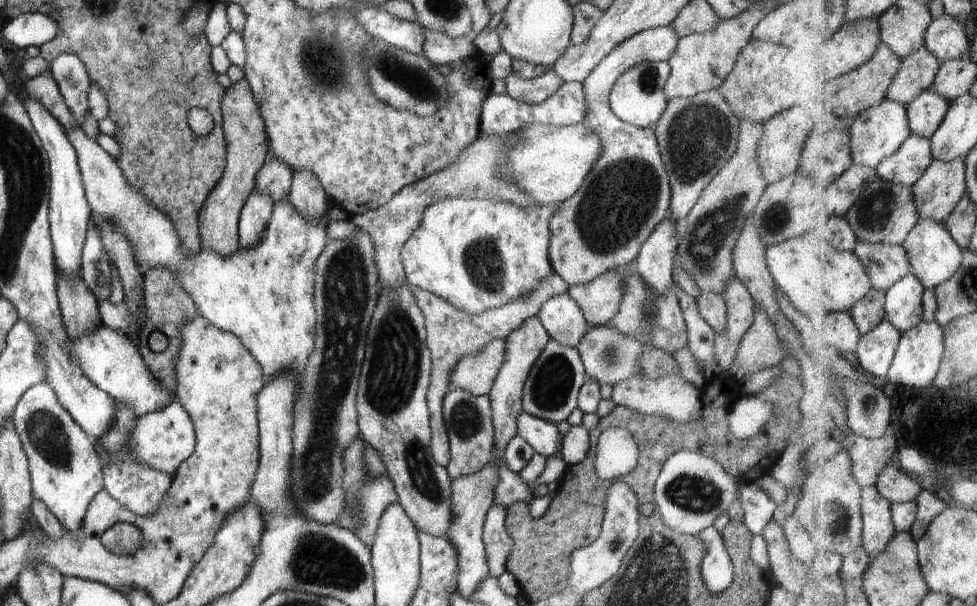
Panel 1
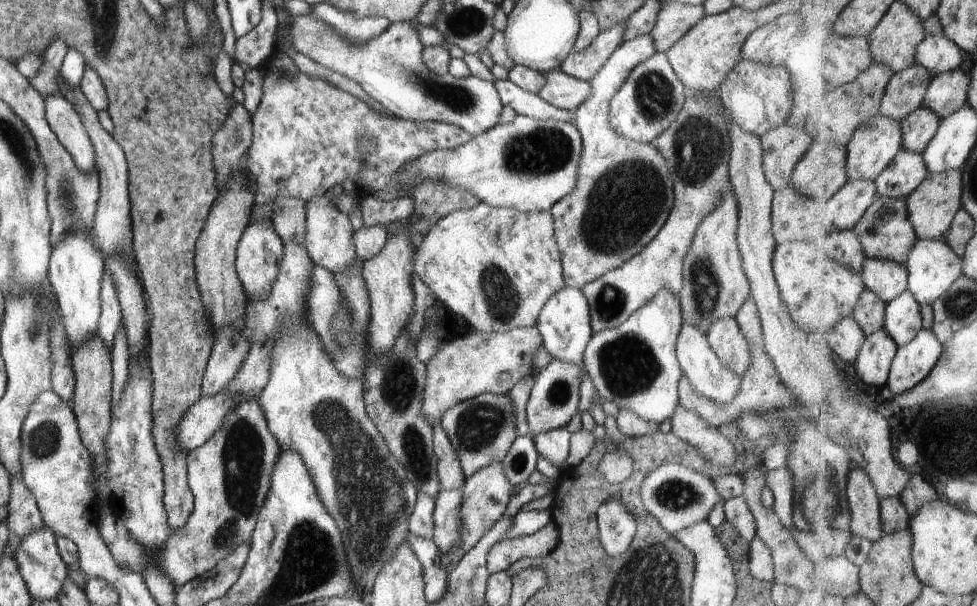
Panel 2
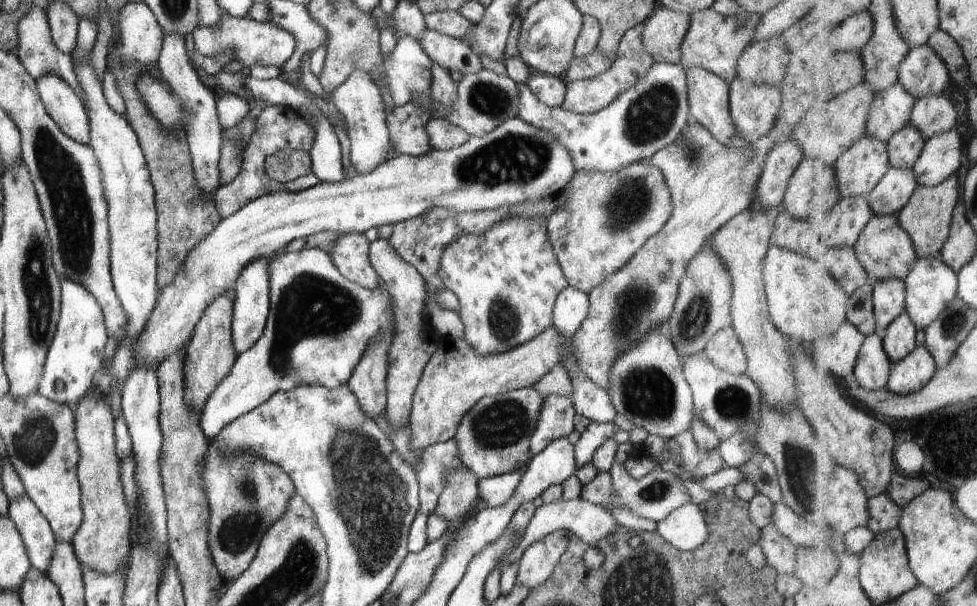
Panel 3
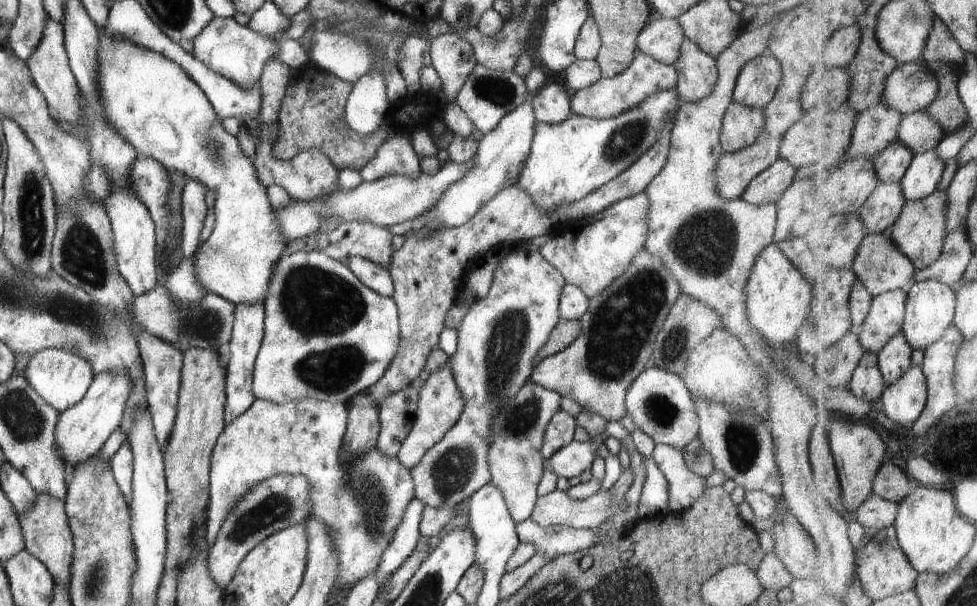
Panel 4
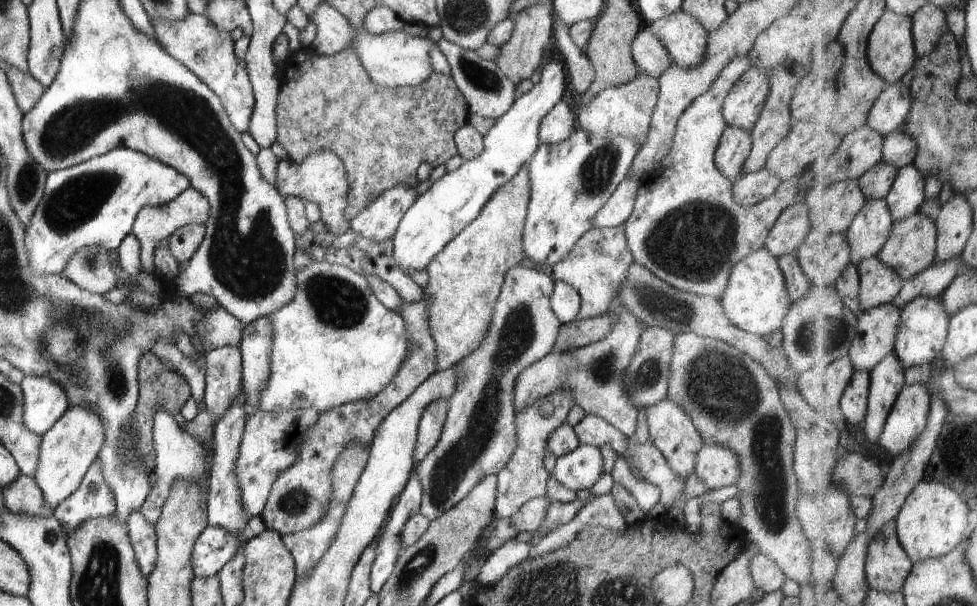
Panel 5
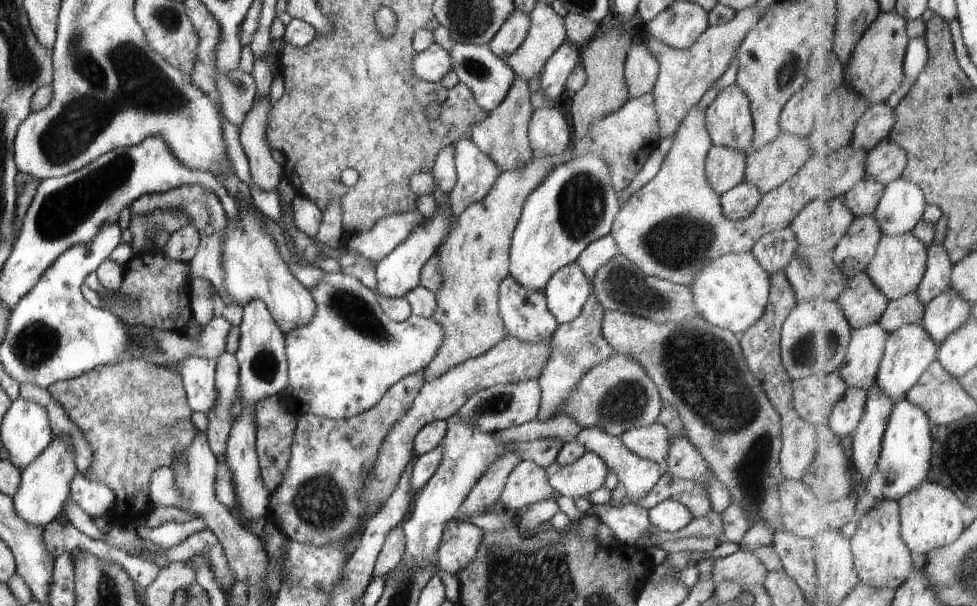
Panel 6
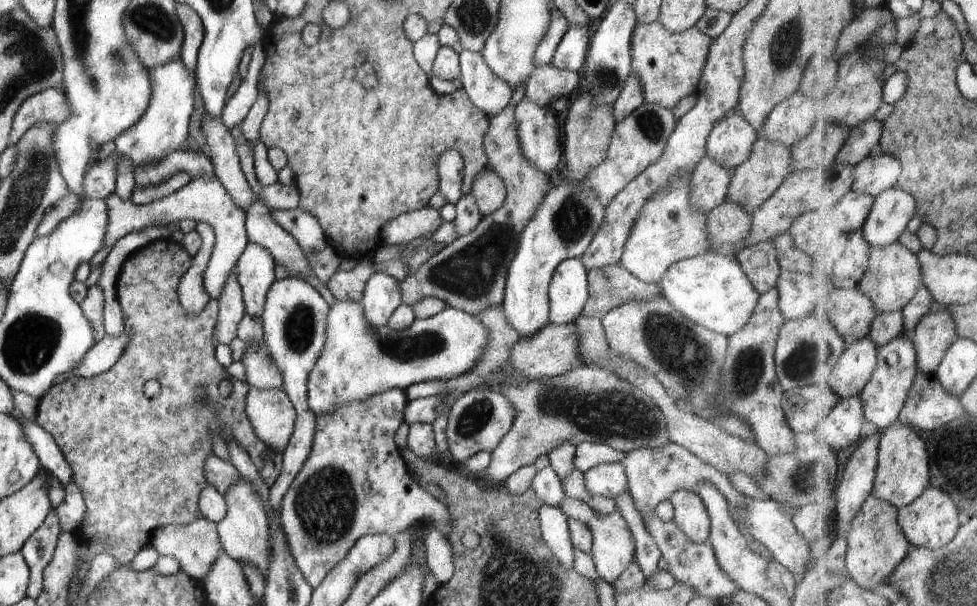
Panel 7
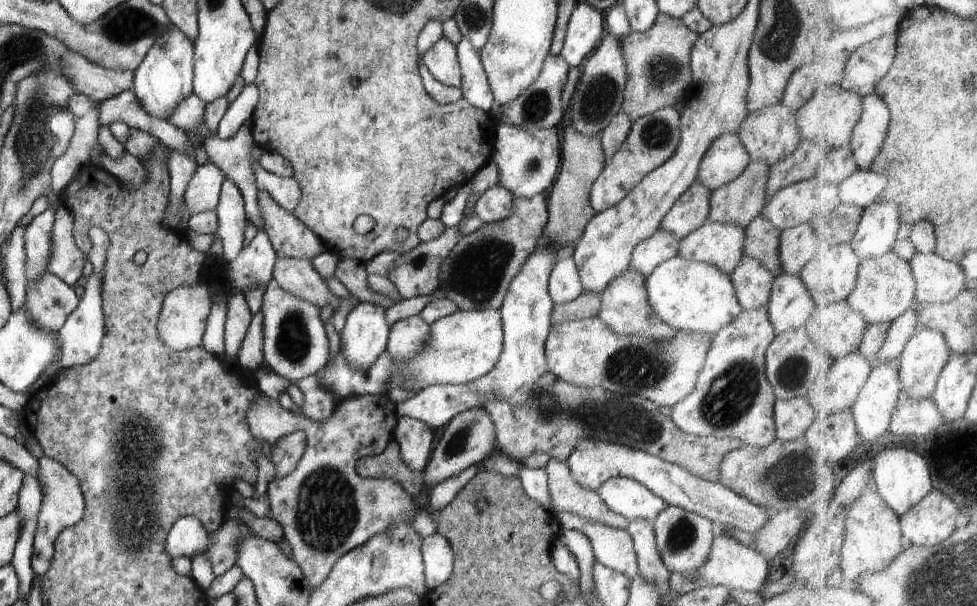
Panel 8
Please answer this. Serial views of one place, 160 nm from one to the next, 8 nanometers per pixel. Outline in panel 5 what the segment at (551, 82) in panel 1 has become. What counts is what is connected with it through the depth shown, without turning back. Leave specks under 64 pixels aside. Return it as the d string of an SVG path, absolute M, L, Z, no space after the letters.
M640 73L630 82L608 87L598 93L590 102L581 105L580 114L576 117L576 128L588 131L600 138L623 136L631 138L640 147L646 142L651 114L657 103L659 84L658 77Z

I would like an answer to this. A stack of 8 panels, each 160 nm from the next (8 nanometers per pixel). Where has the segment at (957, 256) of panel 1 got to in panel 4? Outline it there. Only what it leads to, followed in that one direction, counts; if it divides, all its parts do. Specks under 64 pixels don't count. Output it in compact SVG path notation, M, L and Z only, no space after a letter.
M938 279L914 282L907 298L907 313L903 333L910 344L918 350L928 350L946 336L957 318L957 289Z

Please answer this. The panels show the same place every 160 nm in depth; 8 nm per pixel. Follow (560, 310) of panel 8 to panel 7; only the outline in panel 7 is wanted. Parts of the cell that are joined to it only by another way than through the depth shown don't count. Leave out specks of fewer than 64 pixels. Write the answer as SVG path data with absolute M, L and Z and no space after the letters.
M620 262L588 272L589 297L581 316L601 320L620 303L662 297L657 284L648 284L630 274Z

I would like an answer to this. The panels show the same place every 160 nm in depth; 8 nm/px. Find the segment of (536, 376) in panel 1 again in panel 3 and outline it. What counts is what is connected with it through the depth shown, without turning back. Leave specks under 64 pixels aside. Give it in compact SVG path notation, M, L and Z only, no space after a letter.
M544 394L536 430L530 439L532 456L540 454L551 442L566 439L575 430L573 402L560 394Z

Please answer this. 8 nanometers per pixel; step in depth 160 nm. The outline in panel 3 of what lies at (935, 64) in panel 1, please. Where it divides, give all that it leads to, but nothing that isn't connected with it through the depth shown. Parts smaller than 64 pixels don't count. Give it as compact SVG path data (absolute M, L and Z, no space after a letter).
M905 84L878 93L869 114L867 136L889 143L896 133L911 124L917 96Z

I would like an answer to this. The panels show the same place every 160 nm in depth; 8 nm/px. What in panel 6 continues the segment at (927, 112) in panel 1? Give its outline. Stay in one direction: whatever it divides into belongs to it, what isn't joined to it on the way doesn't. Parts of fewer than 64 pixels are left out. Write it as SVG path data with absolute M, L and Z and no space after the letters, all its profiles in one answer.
M866 178L844 196L845 203L856 218L874 217L885 190L885 184Z

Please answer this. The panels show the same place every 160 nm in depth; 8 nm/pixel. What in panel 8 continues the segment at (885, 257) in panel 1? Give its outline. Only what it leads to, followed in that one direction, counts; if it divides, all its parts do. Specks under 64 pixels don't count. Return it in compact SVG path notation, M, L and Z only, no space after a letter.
M860 352L835 361L829 380L815 381L805 398L821 416L846 412L856 405L873 372L870 360Z

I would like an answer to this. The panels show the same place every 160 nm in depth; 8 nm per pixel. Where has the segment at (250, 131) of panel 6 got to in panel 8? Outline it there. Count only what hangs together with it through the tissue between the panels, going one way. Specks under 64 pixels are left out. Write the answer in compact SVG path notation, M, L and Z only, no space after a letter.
M276 258L272 277L279 286L286 289L286 292L306 298L308 302L312 302L320 308L332 306L332 310L338 312L338 308L342 304L326 286L326 282L320 277L320 274L312 268L310 260L306 260L306 258L301 260Z

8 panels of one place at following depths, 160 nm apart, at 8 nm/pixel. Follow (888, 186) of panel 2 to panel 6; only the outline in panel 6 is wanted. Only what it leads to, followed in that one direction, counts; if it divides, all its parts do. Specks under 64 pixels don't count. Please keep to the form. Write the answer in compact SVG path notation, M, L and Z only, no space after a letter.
M875 216L858 217L829 255L845 271L845 276L853 279L858 273L866 273L873 264L883 236L881 224Z

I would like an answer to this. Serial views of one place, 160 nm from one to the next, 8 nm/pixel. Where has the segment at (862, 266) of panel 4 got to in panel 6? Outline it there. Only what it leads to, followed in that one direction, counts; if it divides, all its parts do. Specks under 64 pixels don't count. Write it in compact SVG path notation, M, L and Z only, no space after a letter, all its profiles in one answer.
M868 272L858 273L836 300L856 330L880 323L888 310L890 300L873 280Z

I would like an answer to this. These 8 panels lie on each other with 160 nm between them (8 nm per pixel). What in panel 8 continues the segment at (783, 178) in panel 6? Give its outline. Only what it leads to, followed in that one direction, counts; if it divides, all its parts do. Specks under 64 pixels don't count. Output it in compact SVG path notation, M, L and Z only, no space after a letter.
M752 160L746 170L735 180L712 191L710 198L710 210L708 210L707 222L732 222L742 228L748 227L754 218L758 218L764 209L766 199L766 184L770 176L770 164L766 160Z

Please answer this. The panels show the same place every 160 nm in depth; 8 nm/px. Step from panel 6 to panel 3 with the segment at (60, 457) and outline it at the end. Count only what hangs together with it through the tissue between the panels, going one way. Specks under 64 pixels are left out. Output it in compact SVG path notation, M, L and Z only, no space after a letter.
M518 116L503 122L487 135L470 137L462 146L449 151L432 149L421 157L398 155L363 175L344 178L335 183L319 181L316 186L299 193L278 191L254 199L227 219L222 219L208 236L190 249L185 261L177 268L174 280L158 291L156 304L145 322L145 329L137 334L133 345L130 345L131 338L121 340L109 367L106 370L101 369L97 374L94 386L102 397L110 400L111 405L116 405L121 392L113 394L114 386L121 390L127 376L135 367L148 366L156 372L162 361L185 349L207 305L228 288L235 286L240 271L254 259L270 257L282 251L292 240L322 231L364 233L369 228L378 228L382 224L396 225L398 221L410 220L434 207L450 208L458 212L494 210L499 206L513 207L524 201L537 201L545 196L560 194L574 175L575 166L569 152L552 138L548 130L538 130Z

